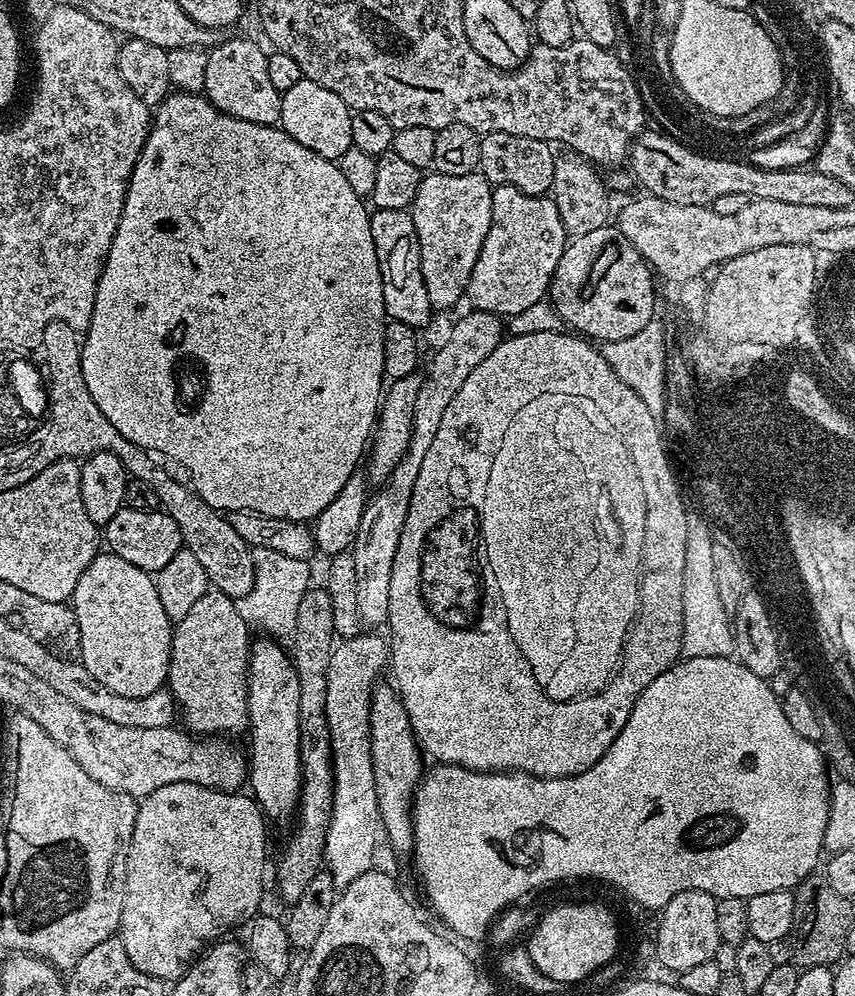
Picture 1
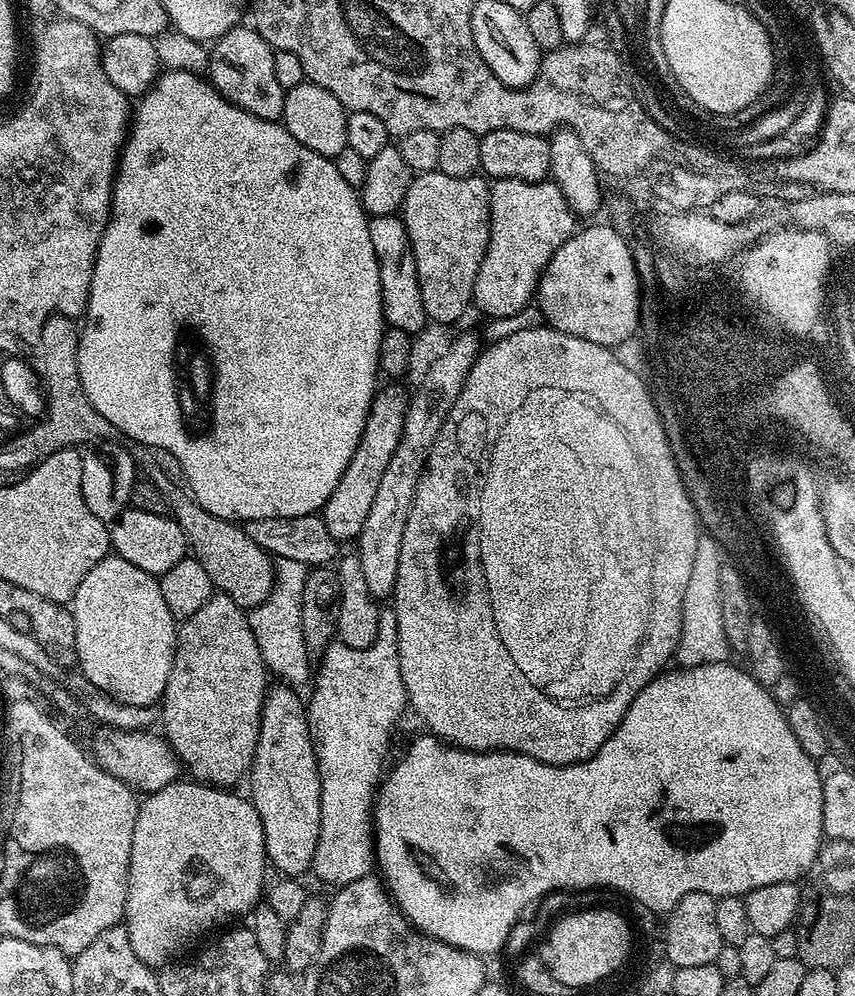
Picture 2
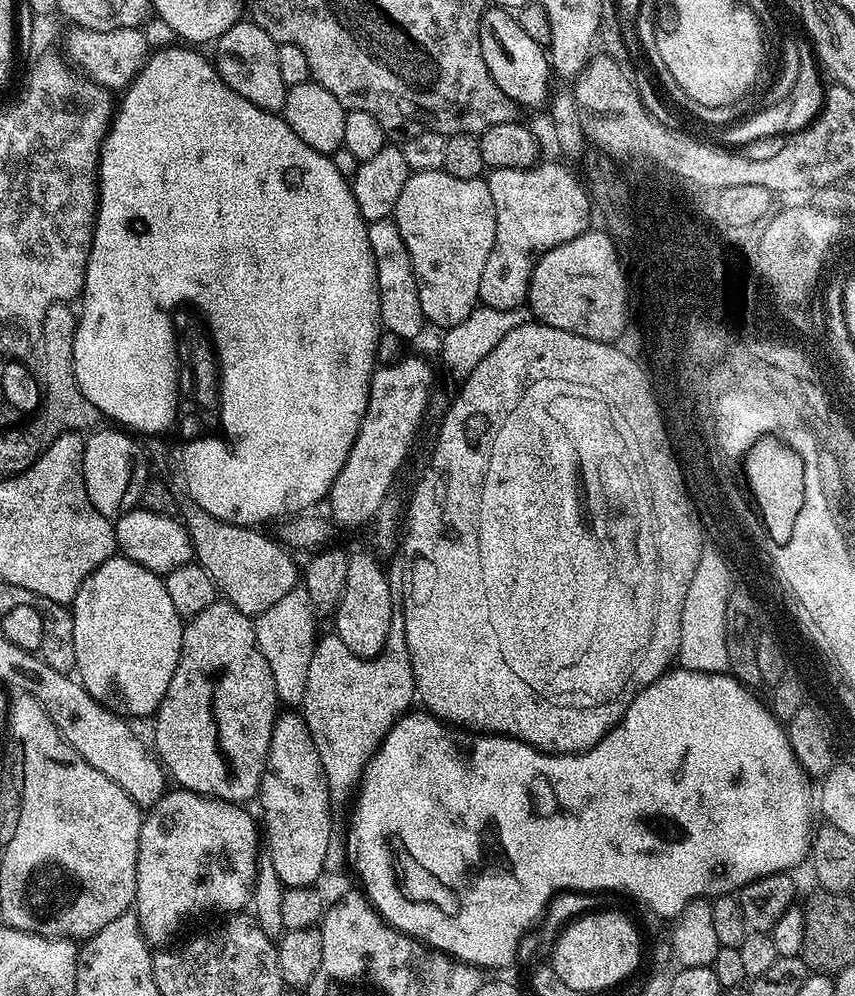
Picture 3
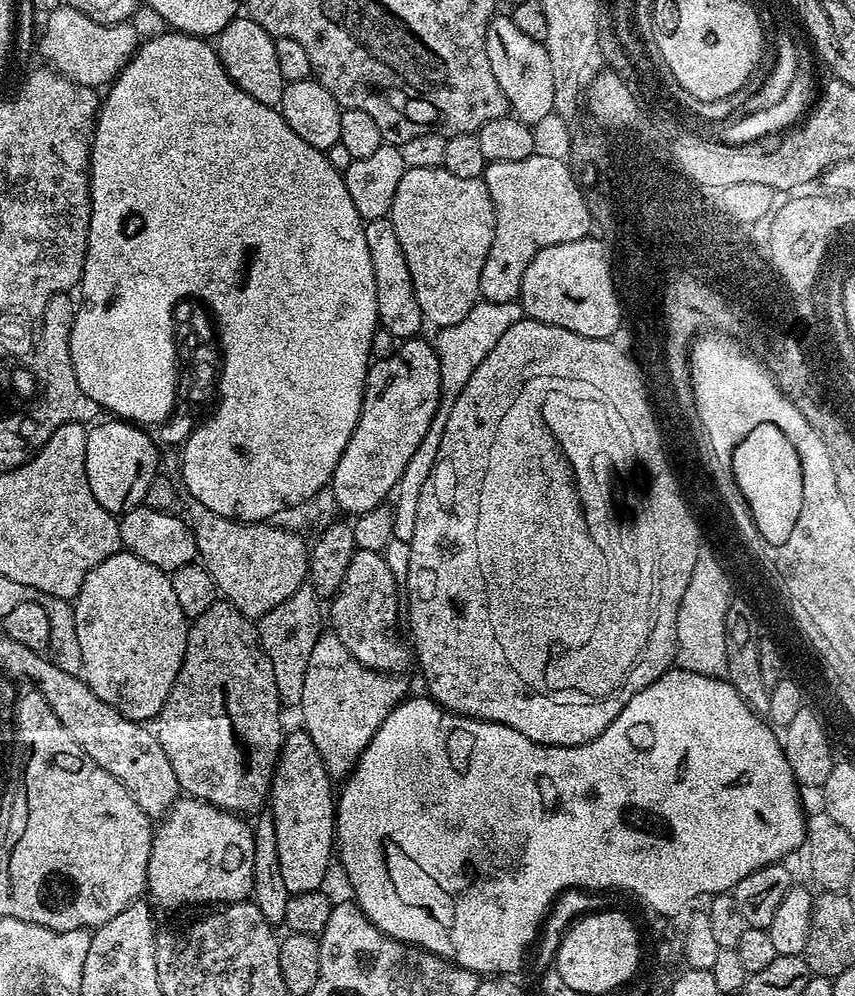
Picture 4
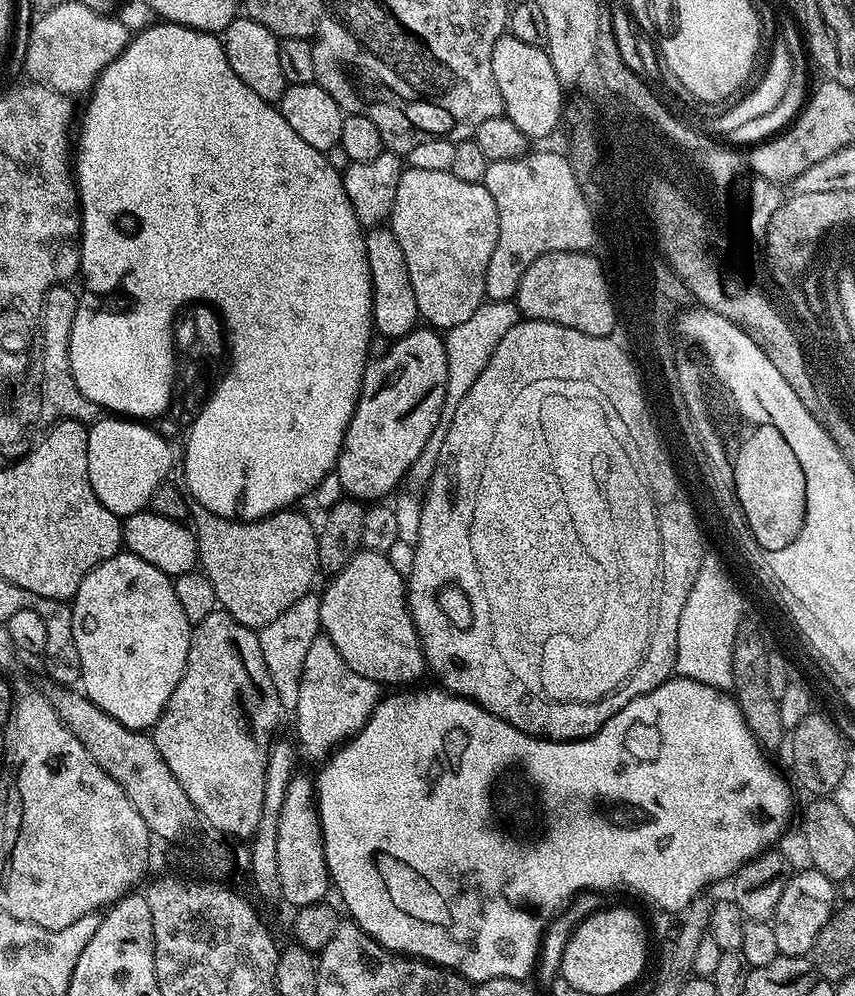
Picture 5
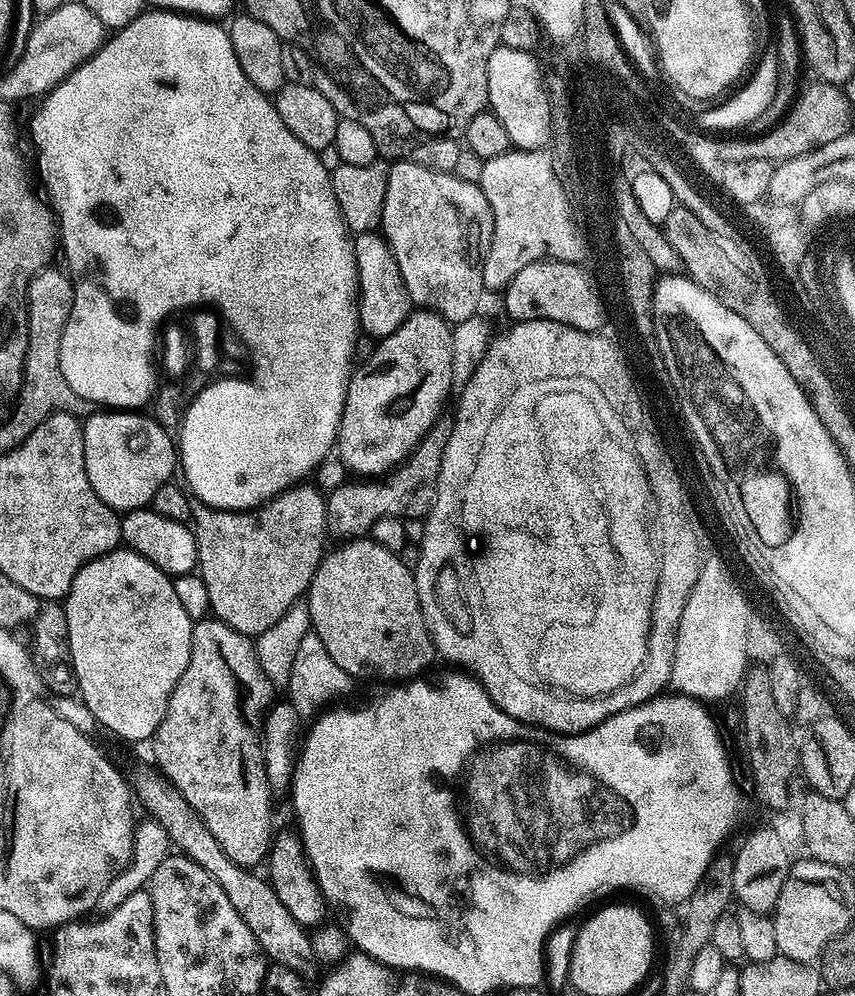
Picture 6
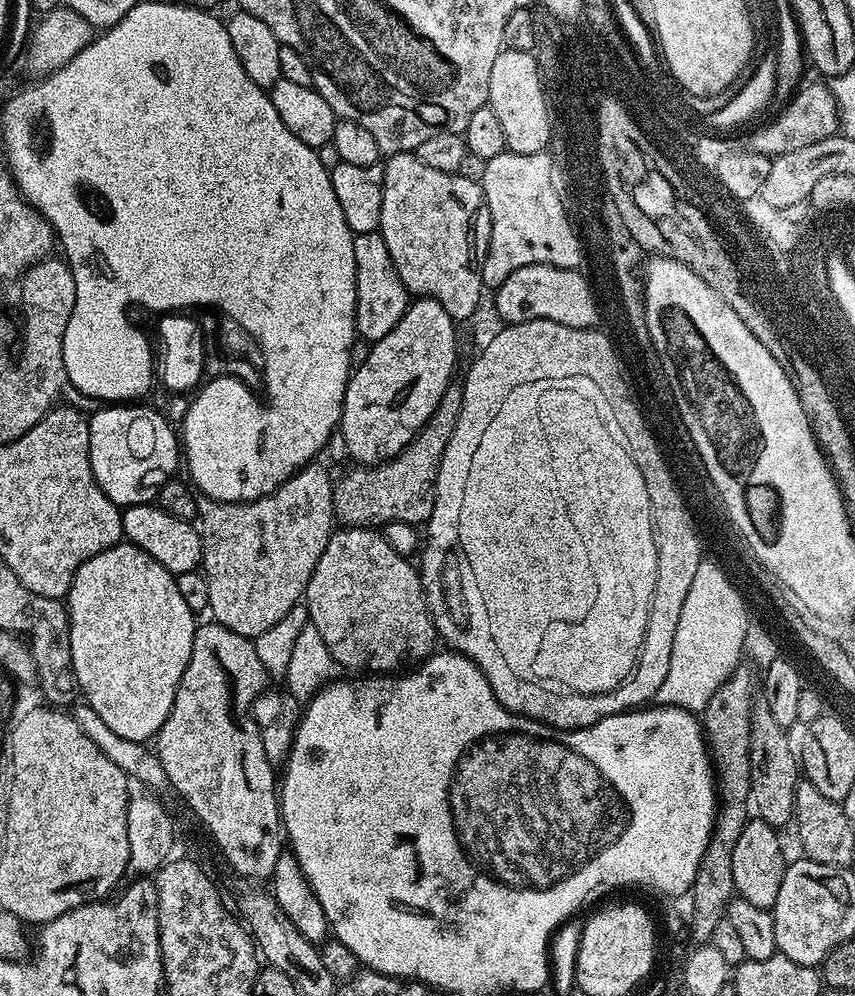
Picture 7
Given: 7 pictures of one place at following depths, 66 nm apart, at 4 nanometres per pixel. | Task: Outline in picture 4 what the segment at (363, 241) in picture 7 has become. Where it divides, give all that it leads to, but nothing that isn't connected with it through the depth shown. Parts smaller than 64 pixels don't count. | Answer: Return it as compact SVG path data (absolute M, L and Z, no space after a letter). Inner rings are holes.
M391 219L369 220L364 225L366 246L370 250L370 262L374 266L374 290L378 298L378 324L389 331L397 341L411 340L417 335L420 324L425 323L418 298L414 298L414 282L410 278L410 266L406 266L406 254L394 234Z

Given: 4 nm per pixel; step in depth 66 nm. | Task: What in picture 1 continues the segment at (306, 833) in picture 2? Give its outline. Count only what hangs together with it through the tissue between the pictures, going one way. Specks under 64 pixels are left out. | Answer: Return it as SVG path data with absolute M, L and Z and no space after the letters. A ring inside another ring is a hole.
M253 639L248 654L248 728L252 732L252 756L247 757L248 774L247 787L260 811L269 821L284 820L288 815L297 811L300 803L300 792L303 786L303 766L300 764L300 730L298 718L298 702L300 701L300 687L296 667L292 665L289 653L279 648L275 639Z

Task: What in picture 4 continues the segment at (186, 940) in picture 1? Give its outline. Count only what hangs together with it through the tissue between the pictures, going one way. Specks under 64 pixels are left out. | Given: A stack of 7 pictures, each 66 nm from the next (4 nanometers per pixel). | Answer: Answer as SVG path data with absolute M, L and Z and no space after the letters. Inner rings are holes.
M184 794L177 798L168 811L159 817L152 834L148 859L147 899L157 909L184 908L187 904L223 906L247 901L252 895L254 878L254 828L244 820L247 819L243 815L227 812L225 808L215 808L213 804L198 800L194 796Z

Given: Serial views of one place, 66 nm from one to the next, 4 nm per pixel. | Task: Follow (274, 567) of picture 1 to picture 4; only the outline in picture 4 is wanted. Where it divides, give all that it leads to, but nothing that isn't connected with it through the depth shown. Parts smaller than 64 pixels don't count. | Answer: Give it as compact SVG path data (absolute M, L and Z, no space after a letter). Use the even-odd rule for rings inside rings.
M311 587L299 588L286 602L280 603L274 610L262 616L257 625L260 648L270 660L279 698L287 707L297 707L301 702L308 659L317 638L322 633L319 603L321 604L321 601Z

